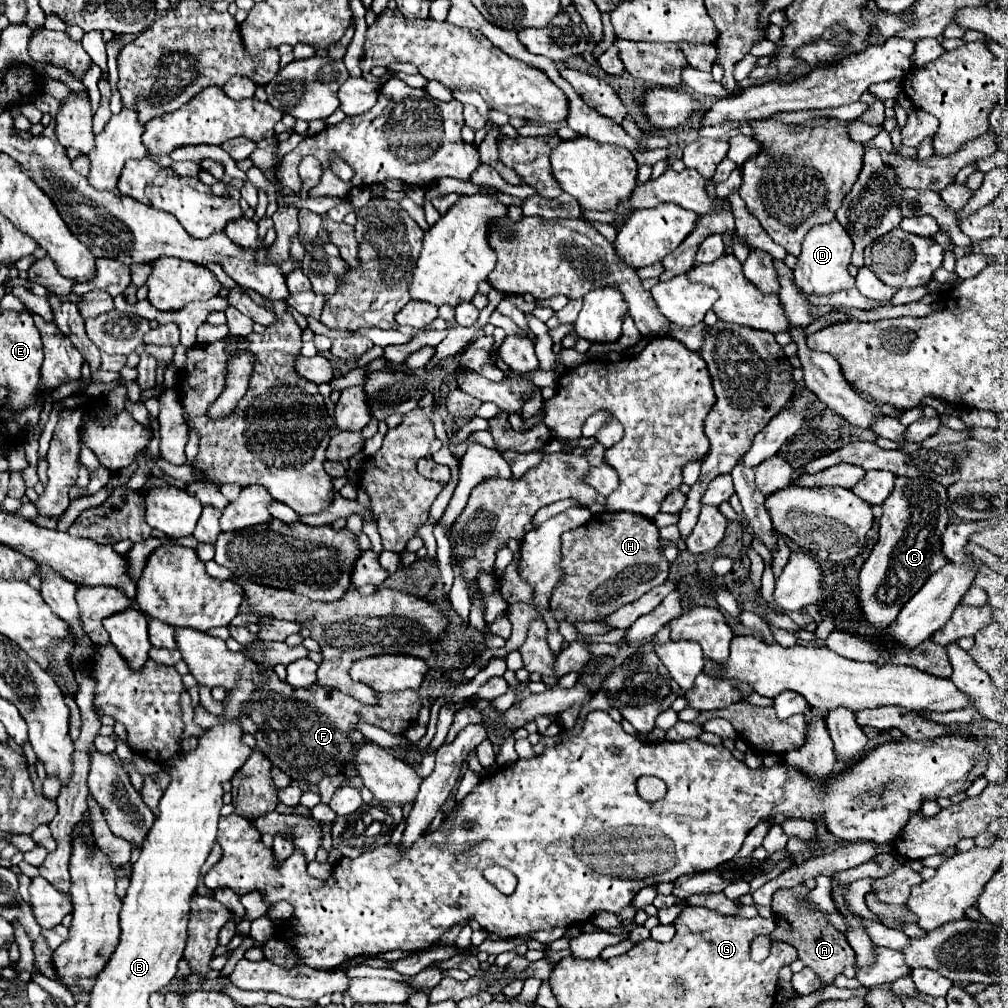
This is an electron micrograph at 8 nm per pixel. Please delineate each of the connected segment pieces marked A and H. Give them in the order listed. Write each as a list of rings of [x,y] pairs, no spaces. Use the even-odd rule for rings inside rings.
[[[798,885],[794,889],[782,889],[774,895],[772,911],[776,919],[776,931],[772,933],[772,939],[790,943],[796,947],[798,957],[804,961],[806,967],[810,967],[822,981],[822,985],[832,985],[836,975],[842,973],[846,965],[854,965],[856,957],[852,947],[846,943],[846,937],[834,929],[834,925],[818,911],[810,911],[804,903],[808,895],[808,889],[804,885]]]
[[[608,511],[592,515],[592,519],[582,527],[576,527],[574,531],[566,531],[566,535],[562,535],[560,567],[564,569],[562,571],[564,577],[562,583],[554,589],[550,607],[554,611],[556,621],[568,621],[572,625],[578,621],[596,621],[600,617],[610,615],[612,611],[616,611],[626,603],[634,603],[644,593],[662,585],[670,573],[670,563],[662,553],[658,527],[654,525],[654,521],[634,513],[608,513]]]

